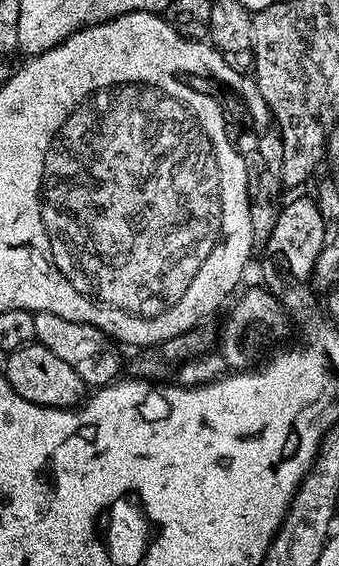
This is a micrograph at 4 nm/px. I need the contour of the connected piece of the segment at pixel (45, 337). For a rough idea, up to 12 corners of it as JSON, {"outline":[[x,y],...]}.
{"outline":[[36,312],[34,340],[90,388],[122,374],[122,348],[95,325]]}

